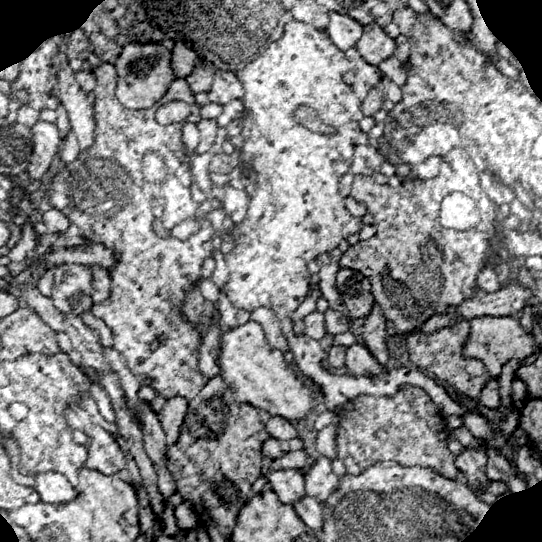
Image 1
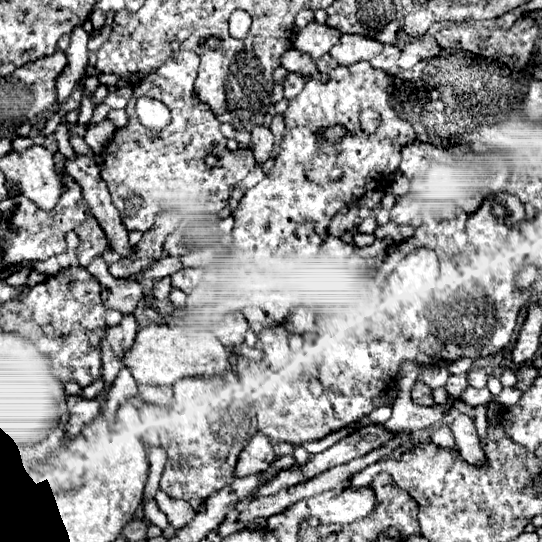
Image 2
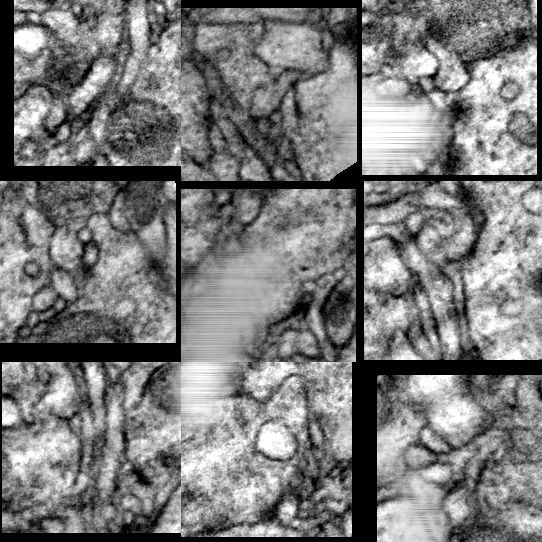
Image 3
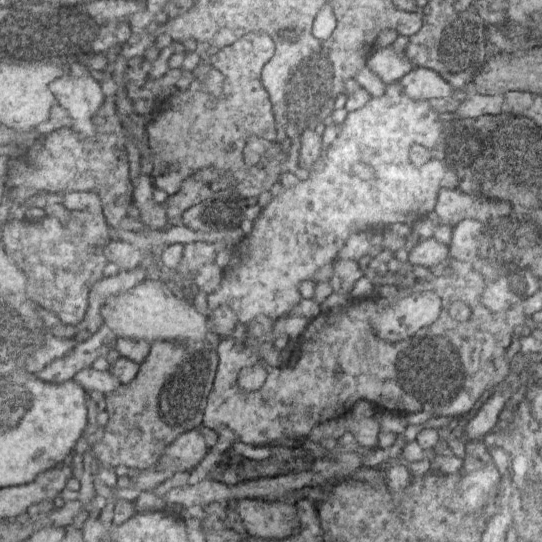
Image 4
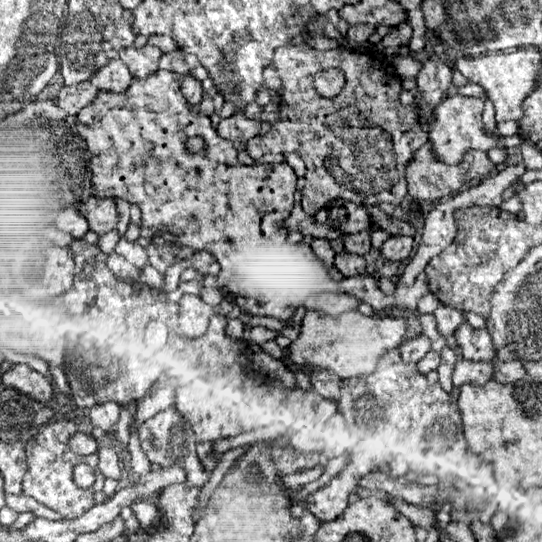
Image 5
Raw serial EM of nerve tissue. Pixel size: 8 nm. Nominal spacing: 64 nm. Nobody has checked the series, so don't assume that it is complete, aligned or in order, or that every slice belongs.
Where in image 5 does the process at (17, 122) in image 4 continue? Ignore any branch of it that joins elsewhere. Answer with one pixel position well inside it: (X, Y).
(508, 77)

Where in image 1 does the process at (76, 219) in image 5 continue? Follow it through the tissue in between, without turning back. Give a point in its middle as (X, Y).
(198, 79)

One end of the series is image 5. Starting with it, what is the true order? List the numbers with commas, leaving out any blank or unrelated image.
5, 1, 3, 2, 4

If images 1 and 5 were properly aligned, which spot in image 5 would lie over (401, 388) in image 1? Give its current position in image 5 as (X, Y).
(448, 228)

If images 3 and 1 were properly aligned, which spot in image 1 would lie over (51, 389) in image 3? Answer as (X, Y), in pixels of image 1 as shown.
(91, 453)

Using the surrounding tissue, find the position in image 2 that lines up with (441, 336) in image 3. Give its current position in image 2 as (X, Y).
(335, 463)

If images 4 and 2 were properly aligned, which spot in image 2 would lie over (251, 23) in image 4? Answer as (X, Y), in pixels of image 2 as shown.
(170, 44)

